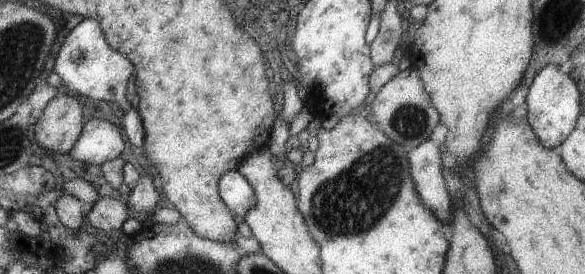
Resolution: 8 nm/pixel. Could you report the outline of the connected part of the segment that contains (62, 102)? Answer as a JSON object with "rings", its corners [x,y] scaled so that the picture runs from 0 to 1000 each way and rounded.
{"rings":[[[97,339],[91,361],[80,369],[68,427],[53,464],[53,496],[58,526],[77,558],[116,562],[121,536],[128,529],[140,464],[142,420],[138,416],[138,383],[135,383],[132,361]]]}

